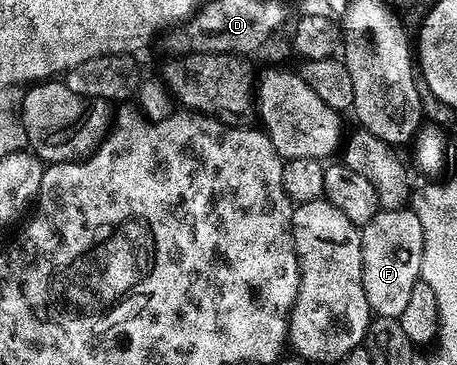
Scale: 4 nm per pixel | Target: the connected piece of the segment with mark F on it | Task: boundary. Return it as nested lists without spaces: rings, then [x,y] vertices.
[[[402,207],[385,211],[380,209],[373,221],[361,229],[361,281],[365,285],[365,301],[379,317],[398,319],[413,294],[413,285],[421,282],[421,257],[425,253],[425,233],[417,213]]]

